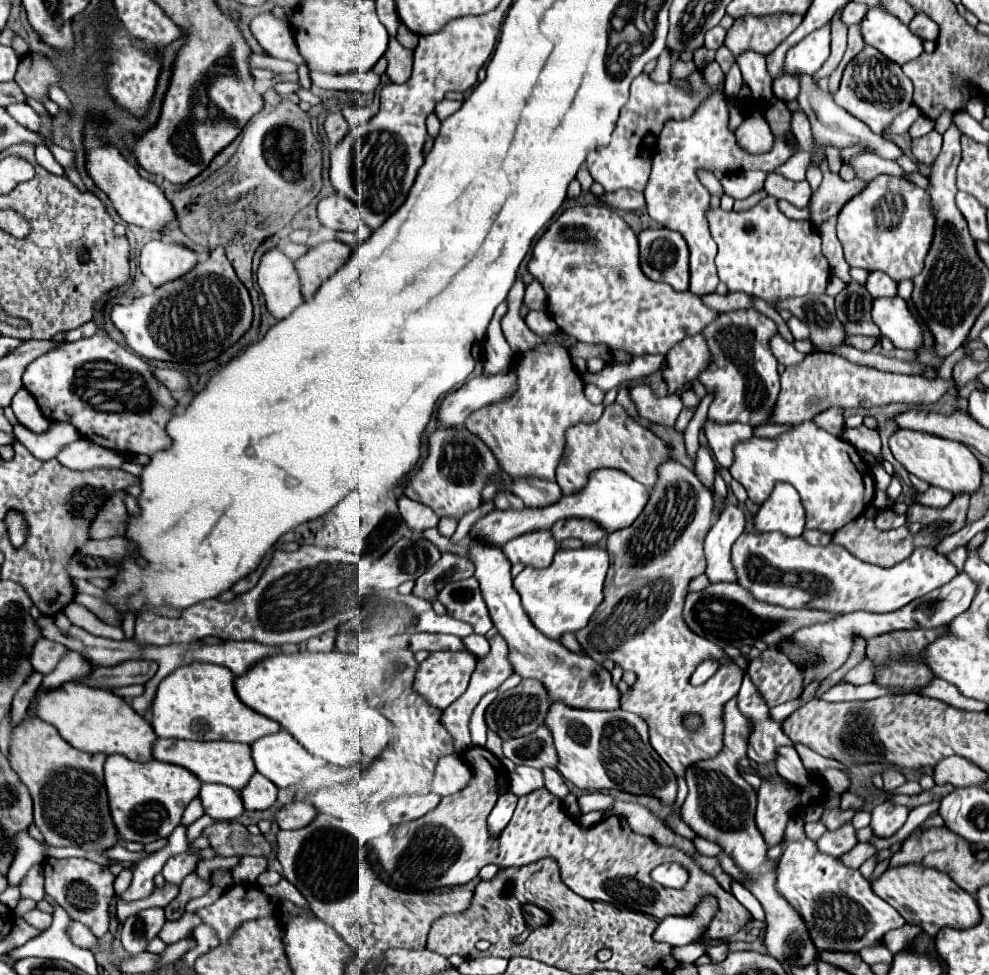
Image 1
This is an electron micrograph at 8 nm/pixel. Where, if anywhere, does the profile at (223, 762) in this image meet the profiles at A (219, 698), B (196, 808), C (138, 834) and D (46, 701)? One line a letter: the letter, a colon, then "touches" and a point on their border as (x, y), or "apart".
A: touches (205, 740)
B: apart
C: touches (180, 765)
D: touches (152, 748)

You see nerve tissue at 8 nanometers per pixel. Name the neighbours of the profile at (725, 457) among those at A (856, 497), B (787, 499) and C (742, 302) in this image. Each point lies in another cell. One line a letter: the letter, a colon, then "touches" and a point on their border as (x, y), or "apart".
A: touches (733, 449)
B: apart
C: apart

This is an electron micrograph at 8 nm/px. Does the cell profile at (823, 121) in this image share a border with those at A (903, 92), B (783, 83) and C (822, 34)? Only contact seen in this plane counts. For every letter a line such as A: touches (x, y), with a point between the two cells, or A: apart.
A: touches (855, 117)
B: touches (799, 87)
C: touches (805, 73)

